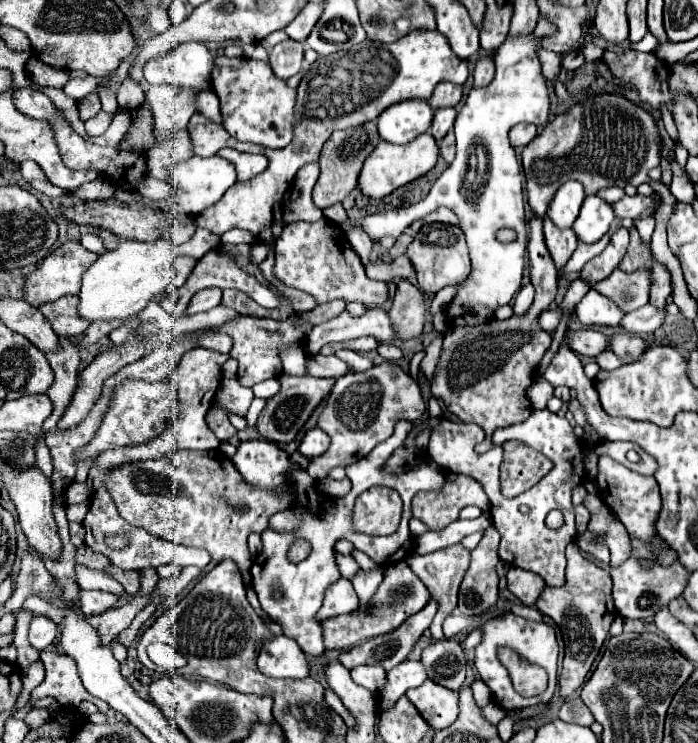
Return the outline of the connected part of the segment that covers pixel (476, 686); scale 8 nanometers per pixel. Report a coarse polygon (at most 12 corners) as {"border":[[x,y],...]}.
{"border":[[476,679],[472,683],[474,699],[478,707],[492,701],[484,681]]}

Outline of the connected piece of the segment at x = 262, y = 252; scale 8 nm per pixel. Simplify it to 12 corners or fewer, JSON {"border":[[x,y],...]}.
{"border":[[252,244],[252,261],[262,263],[268,257],[269,246]]}

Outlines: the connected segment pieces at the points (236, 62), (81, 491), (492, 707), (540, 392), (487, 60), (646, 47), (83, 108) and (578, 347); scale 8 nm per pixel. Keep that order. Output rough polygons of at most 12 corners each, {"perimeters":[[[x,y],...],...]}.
{"perimeters":[[[218,55],[212,87],[232,137],[286,147],[296,89],[268,61]],[[74,481],[66,489],[68,503],[88,501],[86,483]],[[492,701],[482,709],[482,717],[492,725],[506,717],[506,711]],[[536,377],[526,389],[534,409],[544,409],[554,387]],[[486,53],[474,69],[474,87],[484,87],[494,77],[492,57]],[[646,33],[638,45],[632,45],[636,51],[656,51],[660,41]],[[96,93],[78,101],[84,121],[100,111],[100,99]],[[594,329],[566,331],[572,351],[596,357],[606,349],[606,335]]]}

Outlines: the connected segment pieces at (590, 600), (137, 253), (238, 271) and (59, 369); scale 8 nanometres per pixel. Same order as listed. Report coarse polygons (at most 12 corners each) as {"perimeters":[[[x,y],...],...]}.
{"perimeters":[[[566,547],[566,583],[536,601],[564,637],[558,681],[584,683],[618,615],[608,571]],[[122,239],[82,277],[78,313],[124,319],[174,279],[170,239]],[[212,249],[188,281],[162,301],[182,313],[182,299],[200,289],[234,287],[256,303],[280,307],[280,297],[234,261]],[[58,337],[46,351],[56,379],[48,391],[54,411],[42,427],[56,427],[76,391],[78,347]]]}

